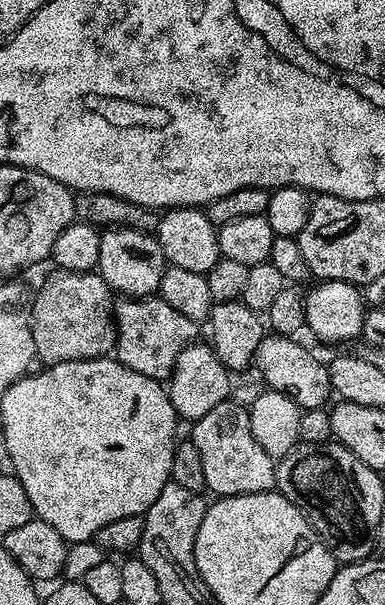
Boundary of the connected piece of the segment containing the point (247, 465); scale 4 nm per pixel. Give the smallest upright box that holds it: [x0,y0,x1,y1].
[191,402,277,497]

